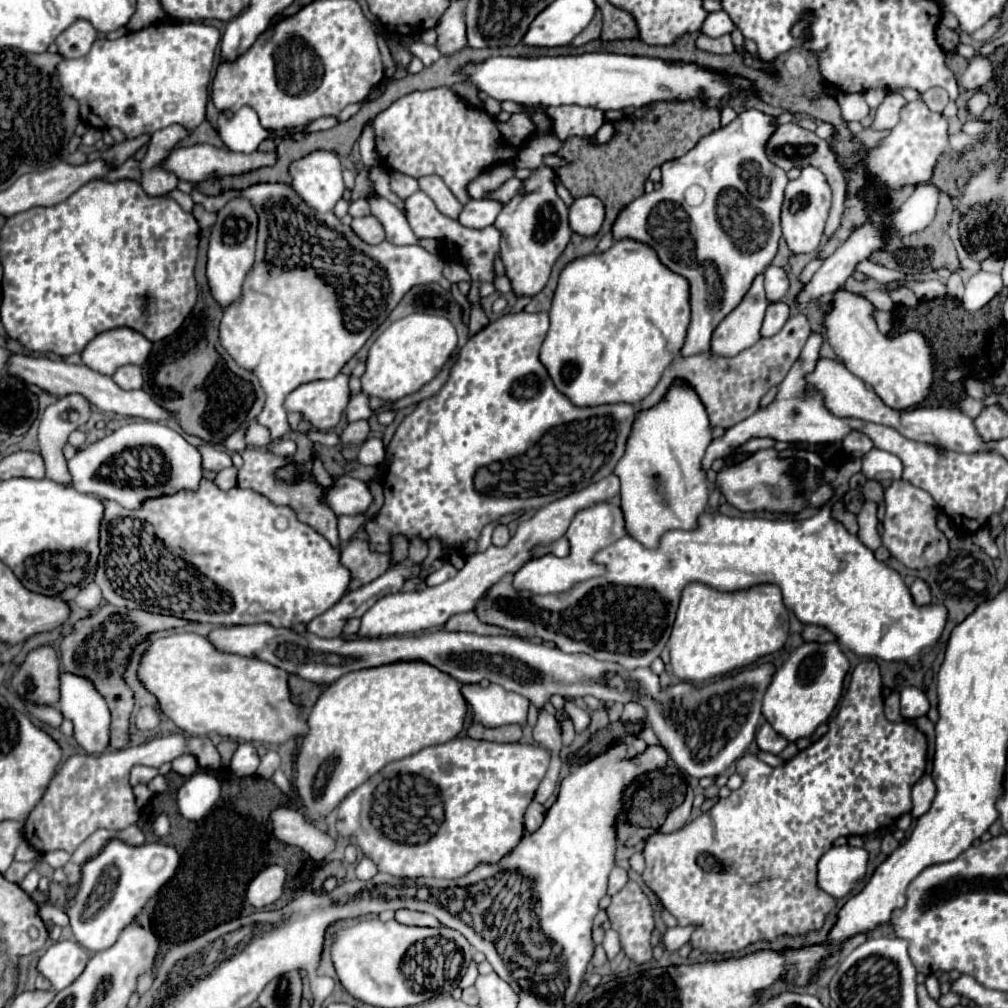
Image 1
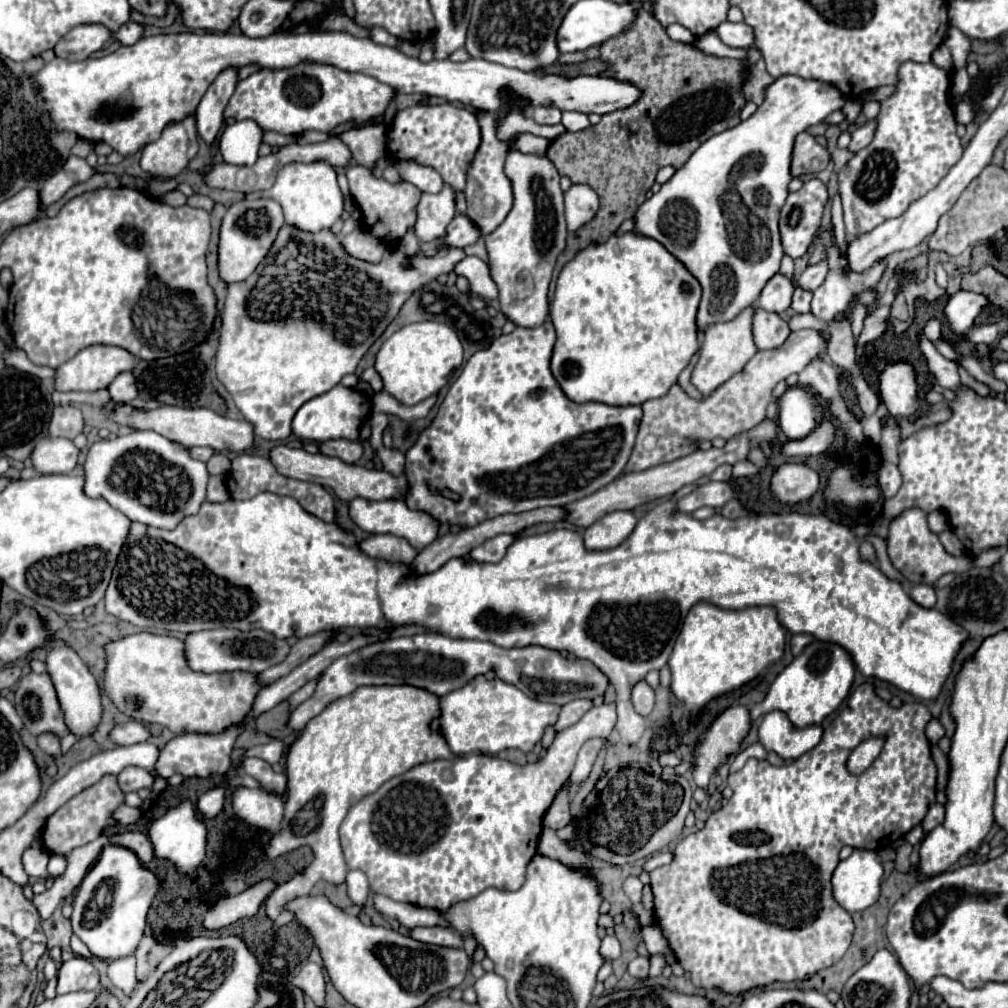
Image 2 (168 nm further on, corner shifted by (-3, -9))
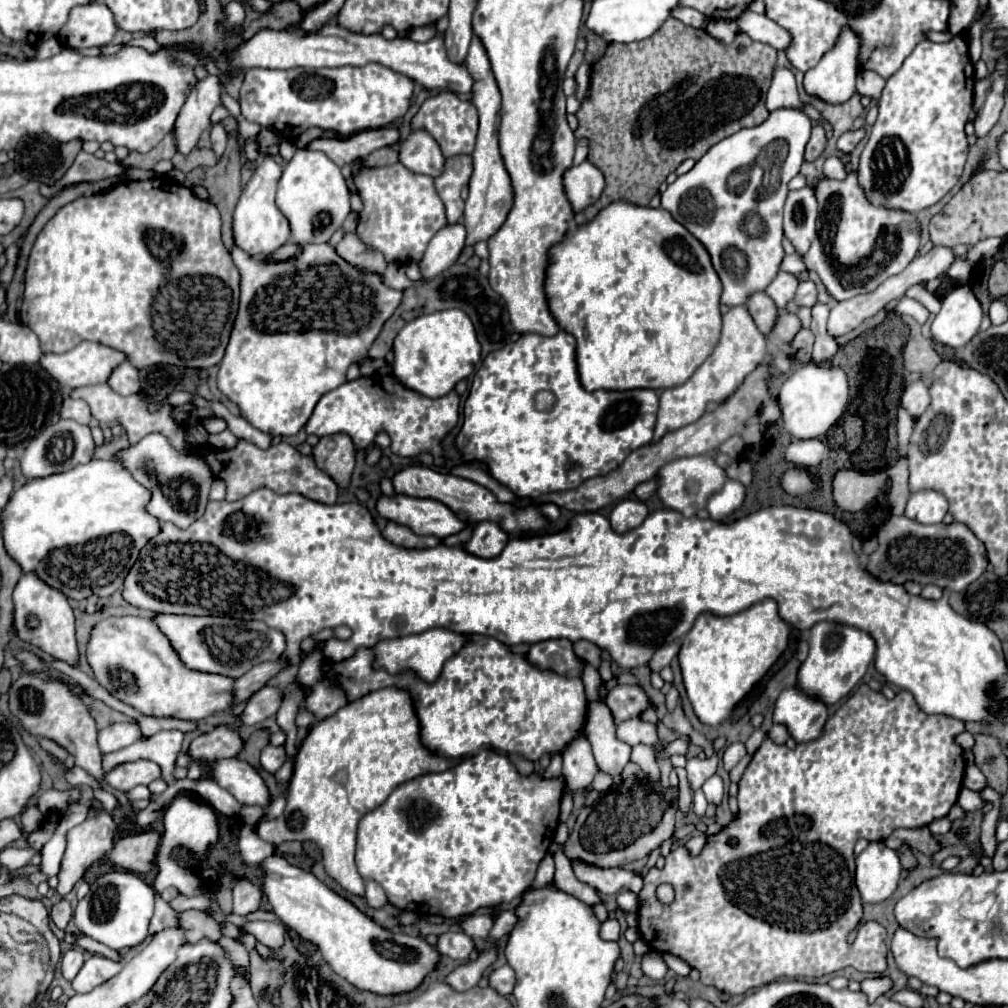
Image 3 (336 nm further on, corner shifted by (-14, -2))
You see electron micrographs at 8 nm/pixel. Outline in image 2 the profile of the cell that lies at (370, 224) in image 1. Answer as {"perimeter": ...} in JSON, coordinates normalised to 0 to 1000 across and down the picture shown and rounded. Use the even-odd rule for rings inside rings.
{"perimeter":[[[355,226],[355,228],[347,230],[345,234],[337,236],[337,240],[347,254],[361,258],[361,260],[367,260],[367,262],[375,262],[379,258],[381,250],[385,248],[379,238],[365,234],[365,230],[361,230],[359,226]]]}

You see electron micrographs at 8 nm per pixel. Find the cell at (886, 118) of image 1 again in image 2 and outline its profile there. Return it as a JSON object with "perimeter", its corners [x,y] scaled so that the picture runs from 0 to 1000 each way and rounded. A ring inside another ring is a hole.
{"perimeter":[[[863,119],[863,121],[859,121],[857,125],[849,127],[849,129],[845,131],[845,139],[843,139],[843,143],[841,143],[841,149],[843,149],[843,151],[851,151],[853,147],[861,145],[863,139],[865,139],[865,127],[869,127],[869,119]]]}

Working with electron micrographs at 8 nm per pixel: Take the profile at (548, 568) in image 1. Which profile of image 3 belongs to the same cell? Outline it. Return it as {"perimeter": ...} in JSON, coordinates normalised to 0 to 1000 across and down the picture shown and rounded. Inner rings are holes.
{"perimeter":[[[620,495],[616,499],[612,499],[604,511],[604,519],[606,525],[610,525],[610,529],[622,529],[630,523],[634,523],[638,519],[638,515],[642,513],[642,503],[640,499],[632,497],[632,495]]]}

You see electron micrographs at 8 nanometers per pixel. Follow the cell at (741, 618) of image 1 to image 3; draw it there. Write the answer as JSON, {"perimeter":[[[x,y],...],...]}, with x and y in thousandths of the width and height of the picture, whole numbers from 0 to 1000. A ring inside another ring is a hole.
{"perimeter":[[[767,594],[753,596],[743,604],[721,612],[695,608],[680,630],[674,646],[682,691],[693,715],[699,719],[721,715],[727,701],[770,658],[782,638],[783,620],[773,612]]]}

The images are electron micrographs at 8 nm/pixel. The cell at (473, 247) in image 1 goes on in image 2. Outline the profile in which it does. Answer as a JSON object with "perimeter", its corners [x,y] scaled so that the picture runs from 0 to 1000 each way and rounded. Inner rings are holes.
{"perimeter":[[[446,183],[438,187],[435,192],[421,190],[415,202],[415,220],[413,234],[415,238],[431,238],[442,230],[442,224],[450,216],[450,188]]]}

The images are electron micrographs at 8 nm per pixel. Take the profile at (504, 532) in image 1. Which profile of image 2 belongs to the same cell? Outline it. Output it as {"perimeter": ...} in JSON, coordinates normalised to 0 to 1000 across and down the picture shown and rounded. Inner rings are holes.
{"perimeter":[[[496,530],[496,532],[490,532],[488,536],[482,536],[480,540],[468,544],[466,554],[476,559],[494,559],[500,554],[502,544],[504,544],[510,536],[512,536],[510,530]]]}

